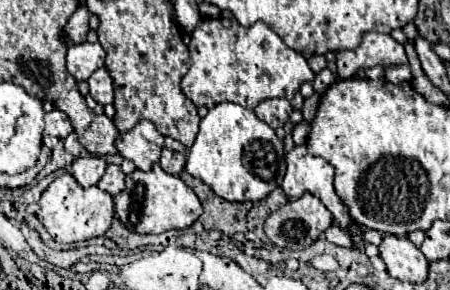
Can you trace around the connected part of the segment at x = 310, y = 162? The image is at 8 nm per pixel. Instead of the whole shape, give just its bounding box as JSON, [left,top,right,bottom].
[280,144,358,230]

